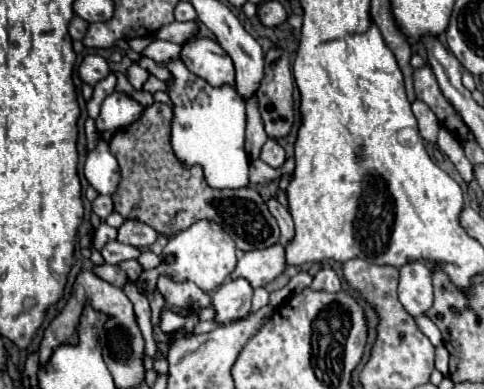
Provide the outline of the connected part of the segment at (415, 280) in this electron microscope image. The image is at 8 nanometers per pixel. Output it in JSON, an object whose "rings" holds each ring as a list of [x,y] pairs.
{"rings":[[[423,261],[399,267],[399,301],[413,317],[423,315],[433,305],[431,271]]]}

